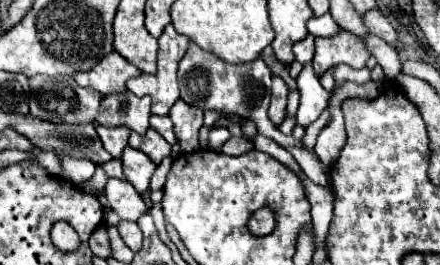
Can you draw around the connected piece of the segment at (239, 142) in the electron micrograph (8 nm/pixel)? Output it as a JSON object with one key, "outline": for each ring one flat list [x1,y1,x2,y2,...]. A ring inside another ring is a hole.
{"outline":[[232,136,224,146,222,146,222,152,228,154,228,156,242,156,246,152,250,152,254,146,252,146,252,140,250,138,244,138,244,136]]}

